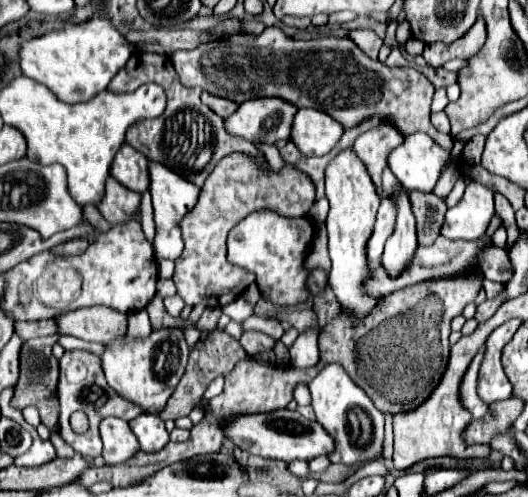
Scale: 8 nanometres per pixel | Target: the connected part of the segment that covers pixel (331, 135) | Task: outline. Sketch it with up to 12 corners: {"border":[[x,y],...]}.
{"border":[[299,108],[291,142],[303,156],[327,154],[341,134],[337,120]]}

